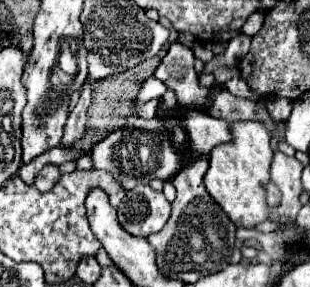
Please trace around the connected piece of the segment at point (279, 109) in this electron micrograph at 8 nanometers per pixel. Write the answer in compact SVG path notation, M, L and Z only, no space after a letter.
M270 97L266 101L266 109L274 119L286 119L292 111L292 101L284 97Z

